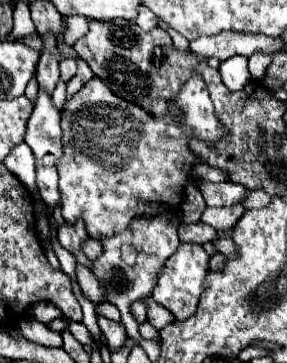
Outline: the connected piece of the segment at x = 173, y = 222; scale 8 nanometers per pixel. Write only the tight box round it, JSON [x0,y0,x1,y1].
[93,214,179,340]

